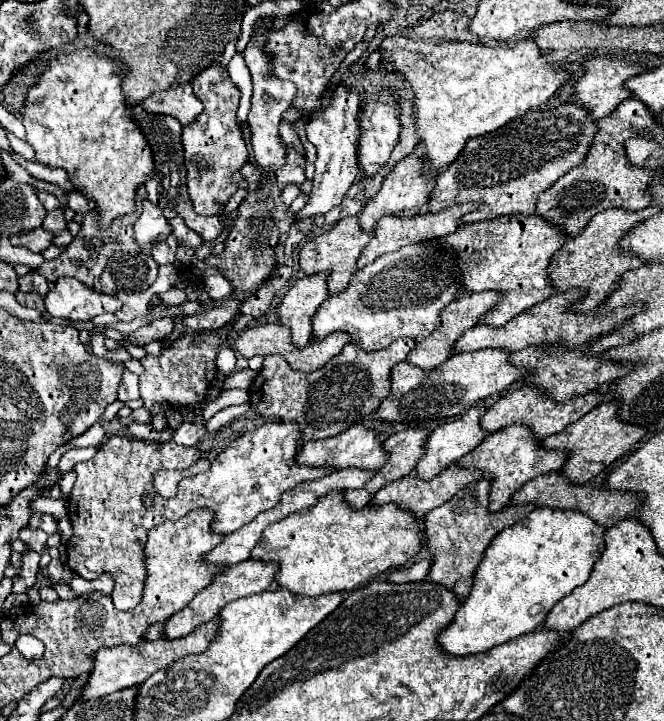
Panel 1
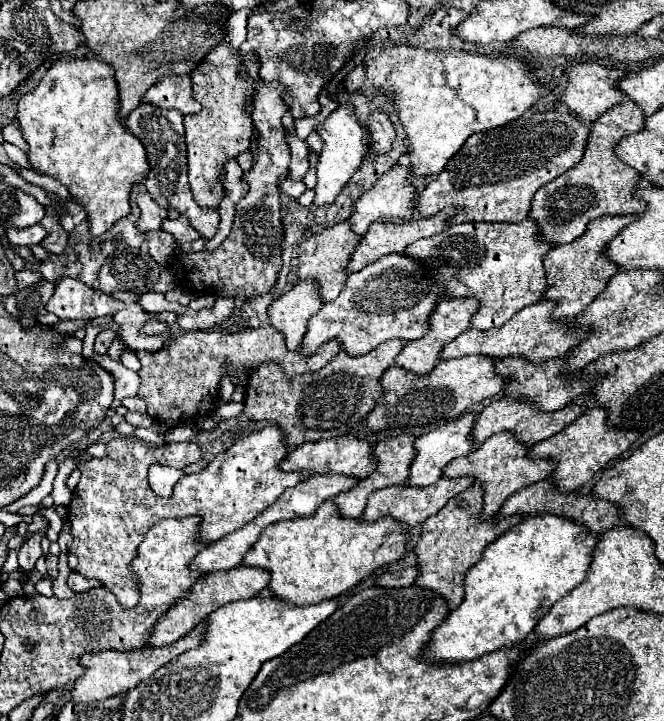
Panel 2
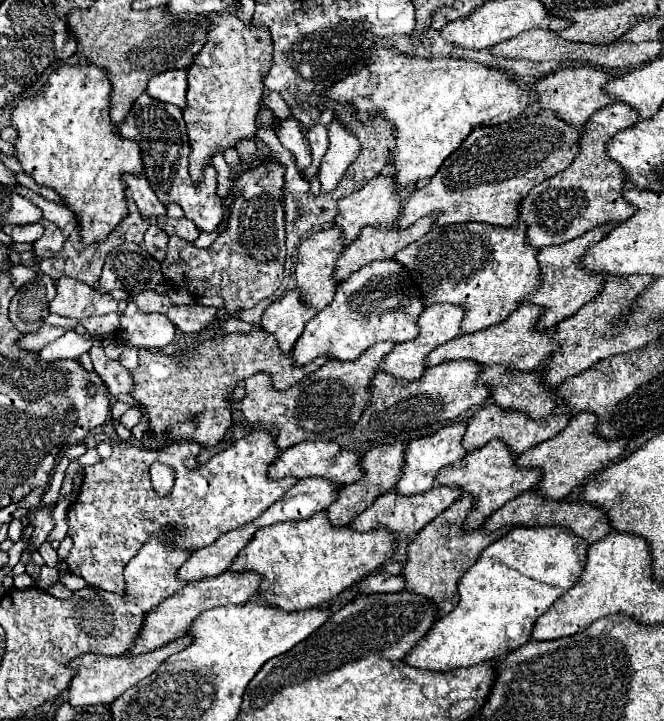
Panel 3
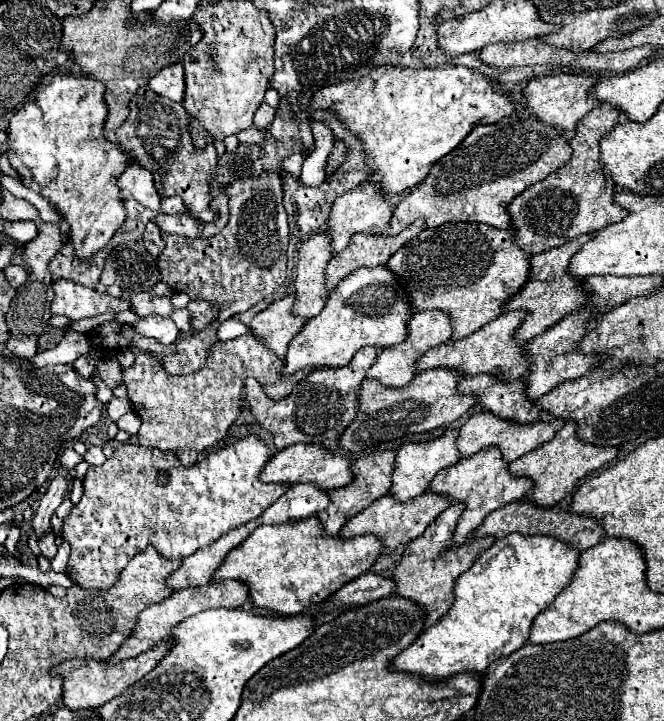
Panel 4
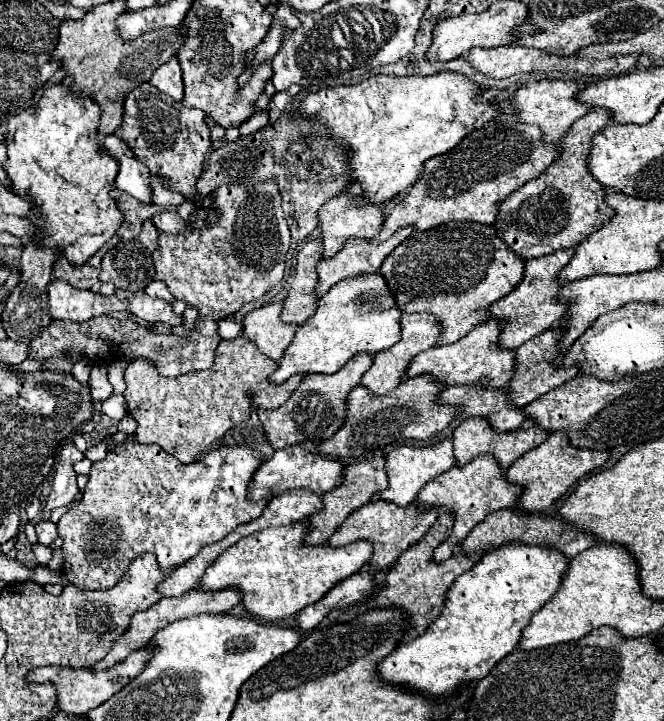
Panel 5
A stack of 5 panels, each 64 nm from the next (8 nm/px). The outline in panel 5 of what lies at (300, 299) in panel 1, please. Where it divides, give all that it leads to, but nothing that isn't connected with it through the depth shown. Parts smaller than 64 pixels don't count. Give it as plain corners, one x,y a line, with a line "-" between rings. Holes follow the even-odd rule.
272,302
266,304
254,312
250,312
242,326
244,326
244,336
250,338
252,342
258,344
258,350
272,360
280,360
284,350
294,338
294,332
298,330
296,324
284,324
280,312
284,304
282,302

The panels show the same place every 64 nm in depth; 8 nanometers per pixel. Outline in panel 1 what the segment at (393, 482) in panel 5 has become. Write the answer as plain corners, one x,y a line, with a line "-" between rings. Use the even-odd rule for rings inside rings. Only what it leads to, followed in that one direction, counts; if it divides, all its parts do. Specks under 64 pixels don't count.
474,406
470,408
464,416
460,418
454,418
442,426
438,426
430,438
428,438
428,444
424,446
426,448
426,454
418,460
418,466
416,466
416,476
422,478
422,480
430,480
434,478
436,474
440,474
446,466
450,466
452,462
456,462
458,458
466,456
470,450
474,450
486,436
488,432
480,426
480,418
484,416
484,410
486,406

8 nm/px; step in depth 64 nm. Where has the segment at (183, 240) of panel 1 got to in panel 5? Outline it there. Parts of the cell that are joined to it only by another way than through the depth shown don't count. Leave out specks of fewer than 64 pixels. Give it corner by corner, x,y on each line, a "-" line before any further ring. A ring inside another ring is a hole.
160,212
152,218
154,226
160,232
168,232
168,234
180,234
180,232
190,232
190,224
186,220
182,220
178,216
178,212

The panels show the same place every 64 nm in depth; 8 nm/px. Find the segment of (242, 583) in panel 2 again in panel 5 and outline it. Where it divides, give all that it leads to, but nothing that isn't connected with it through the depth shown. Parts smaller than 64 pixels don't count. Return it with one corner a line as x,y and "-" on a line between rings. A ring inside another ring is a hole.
194,588
194,590
184,592
182,596
176,596
176,598
162,598
152,608
148,608
144,612
136,612
132,616
130,628
114,642
114,646
108,652
108,656
104,660
100,660
100,662
94,664
94,668
96,670
100,670
100,668
112,668
120,660
124,660
130,652
146,648
152,642
152,636
156,636
156,632
160,628
166,628
168,624
172,624
172,622
176,622
180,618
188,618
188,616
196,616
196,614
224,614
224,612
230,612
234,606
238,606
240,600
242,600
242,594
236,588
226,588
226,590
220,590
220,592
204,592
204,590

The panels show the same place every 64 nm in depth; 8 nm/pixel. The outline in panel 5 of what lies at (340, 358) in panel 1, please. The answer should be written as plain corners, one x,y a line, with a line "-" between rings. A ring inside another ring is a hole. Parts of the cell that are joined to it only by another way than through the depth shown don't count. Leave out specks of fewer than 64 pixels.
368,354
354,356
348,360
348,364
334,374
308,374
302,378
300,386
292,392
290,400
284,402
280,408
274,410
260,410
260,422
264,426
264,432
272,444
274,450
280,450
284,446
292,444
306,444
316,442
316,446
322,440
328,440
340,430
340,424
344,424
346,416
346,398
352,388
360,384
360,378
366,374
366,370
372,366
372,358

